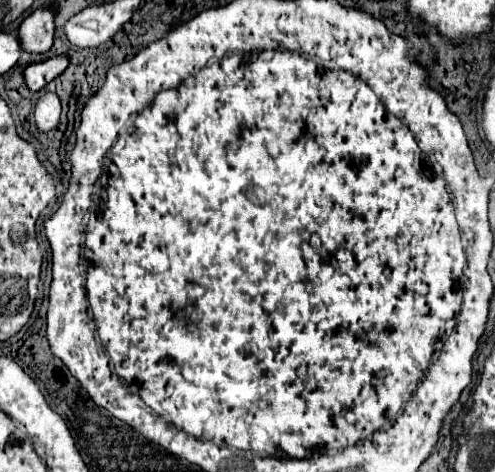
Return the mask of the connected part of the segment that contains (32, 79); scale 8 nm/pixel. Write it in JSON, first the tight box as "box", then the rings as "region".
{"box":[24,55,70,91],"region":[[[56,55],[38,63],[30,63],[24,71],[24,79],[30,91],[40,91],[42,87],[46,87],[52,79],[56,79],[66,67],[68,67],[70,59],[68,55]]]}

